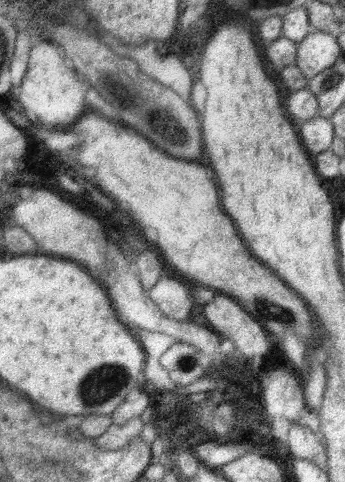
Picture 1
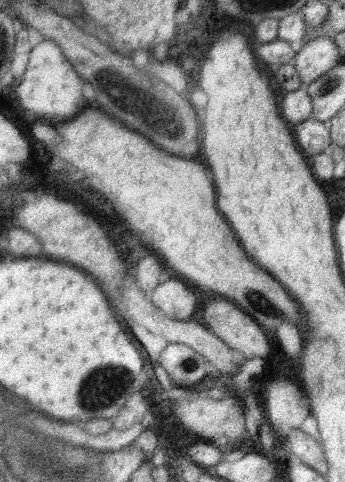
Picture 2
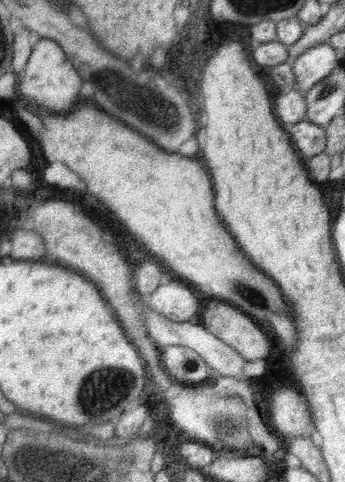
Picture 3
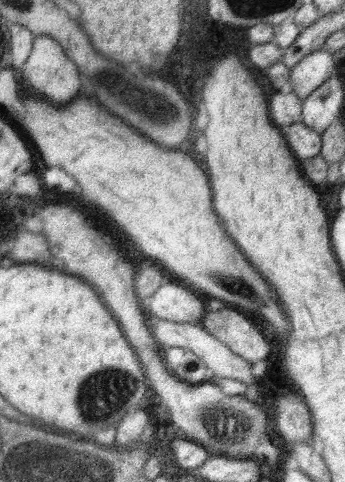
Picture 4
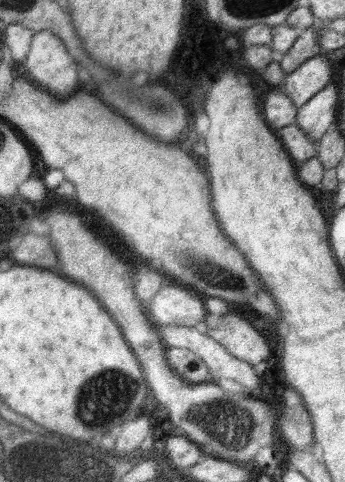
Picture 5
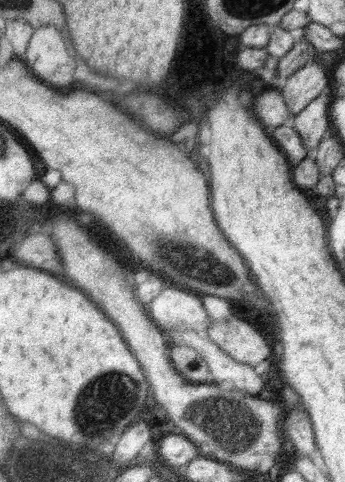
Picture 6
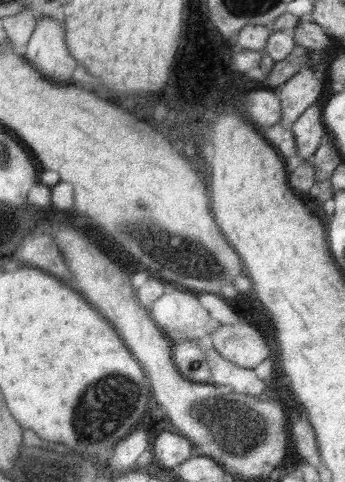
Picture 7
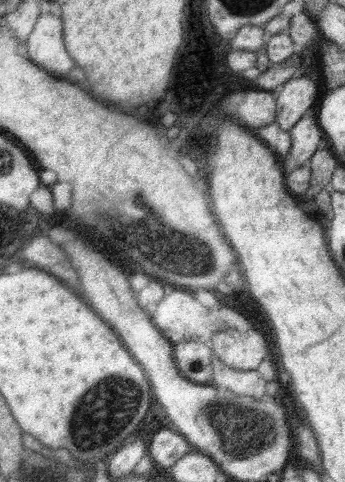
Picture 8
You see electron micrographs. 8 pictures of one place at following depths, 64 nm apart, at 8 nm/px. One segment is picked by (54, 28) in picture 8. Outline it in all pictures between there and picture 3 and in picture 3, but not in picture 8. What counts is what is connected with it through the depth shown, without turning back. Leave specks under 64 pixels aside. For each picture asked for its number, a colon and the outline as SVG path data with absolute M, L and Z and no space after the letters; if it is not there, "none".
3: M41 38L33 46L31 56L25 64L23 76L17 82L17 94L29 104L31 110L35 108L35 110L47 110L51 114L67 114L81 100L81 94L79 94L81 82L83 82L83 78L71 66L63 48L53 40Z
4: M41 34L41 36L35 36L35 40L33 40L31 54L27 56L25 66L19 70L19 80L23 84L23 90L27 90L35 96L43 96L43 100L49 100L49 104L65 106L81 94L79 74L81 74L79 68L63 52L61 44L55 38Z
5: M41 30L41 32L33 34L29 54L27 54L25 62L19 68L21 68L23 74L27 74L25 78L33 80L37 86L45 88L47 92L51 92L53 96L57 96L61 100L73 96L81 88L81 80L77 80L77 62L75 62L75 58L67 52L65 44L51 30Z
6: M55 26L37 28L31 34L29 46L25 50L25 66L43 82L57 90L69 92L75 88L73 70L75 56L71 54L69 42Z
7: M47 16L39 18L21 54L33 68L37 68L51 82L71 82L71 72L77 66L77 62L67 50L61 22Z

